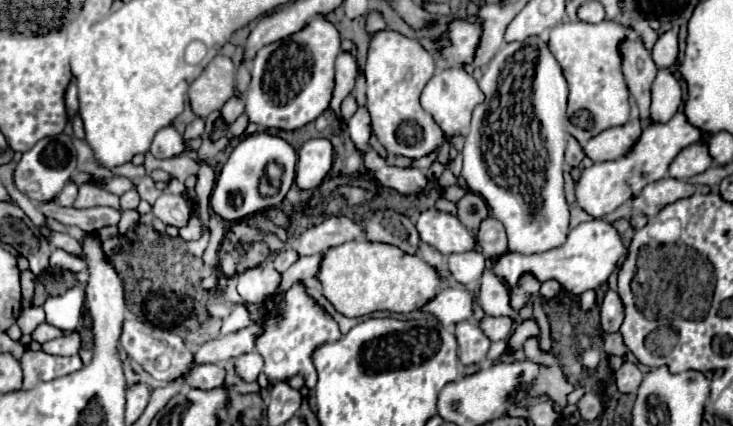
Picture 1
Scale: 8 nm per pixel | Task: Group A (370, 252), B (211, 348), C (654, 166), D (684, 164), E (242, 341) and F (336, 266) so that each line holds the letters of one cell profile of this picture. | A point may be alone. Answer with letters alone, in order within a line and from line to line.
A F
B E
C
D

